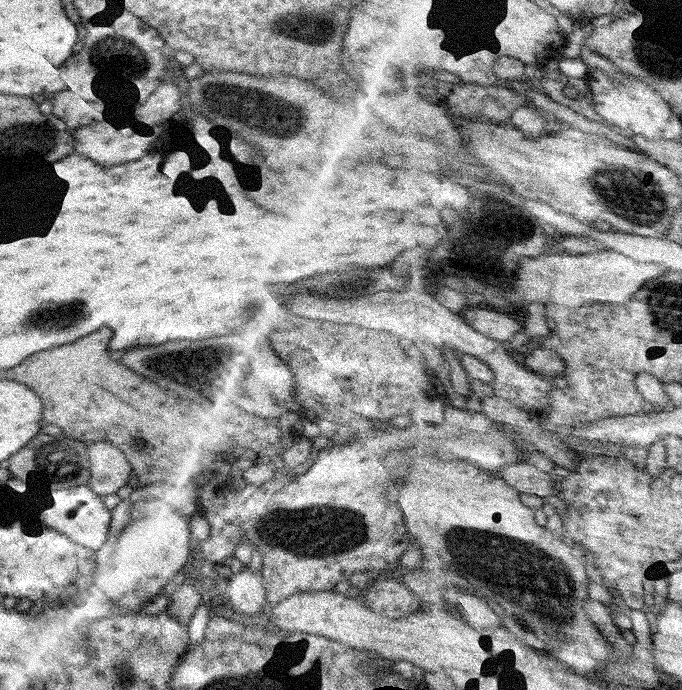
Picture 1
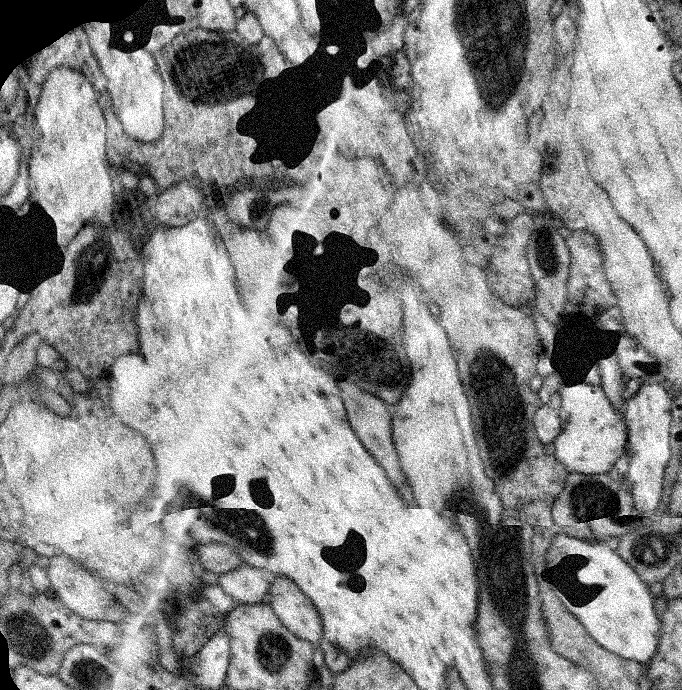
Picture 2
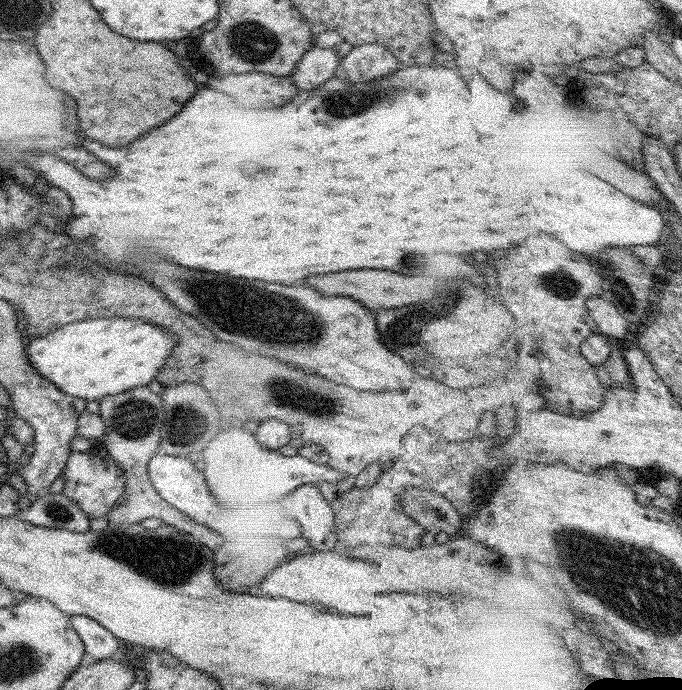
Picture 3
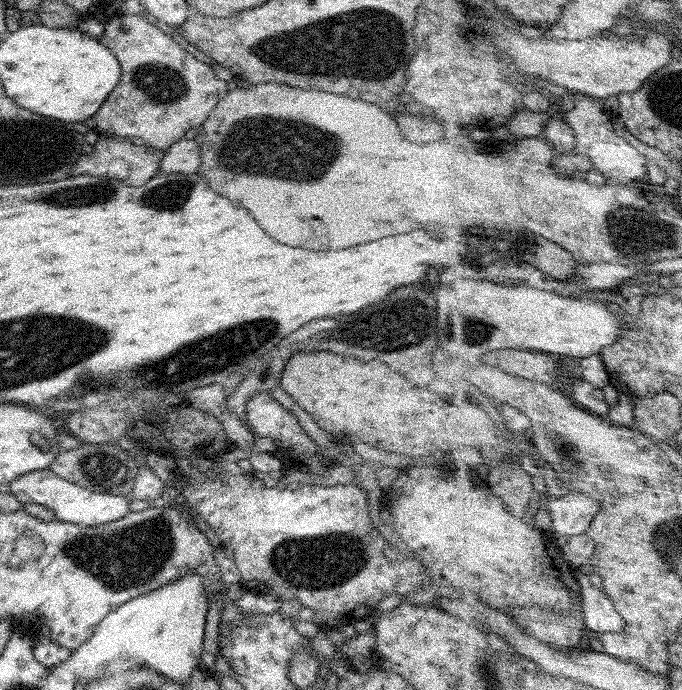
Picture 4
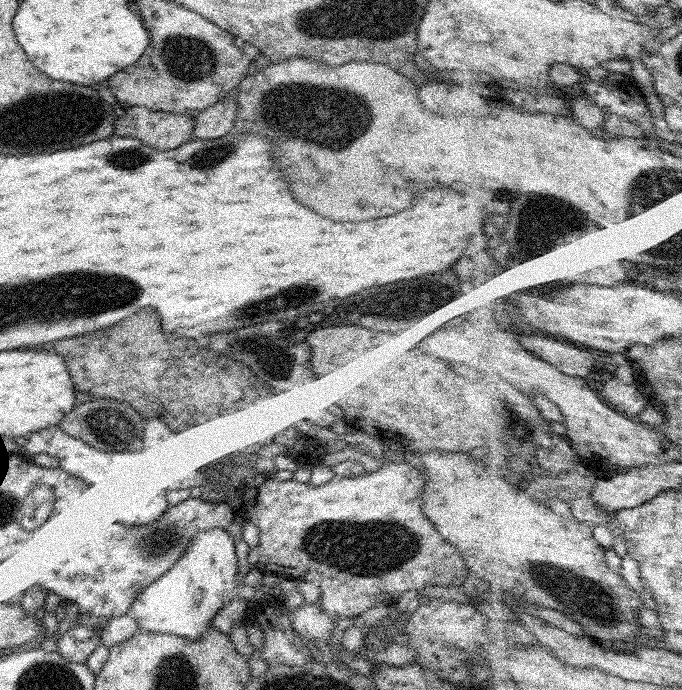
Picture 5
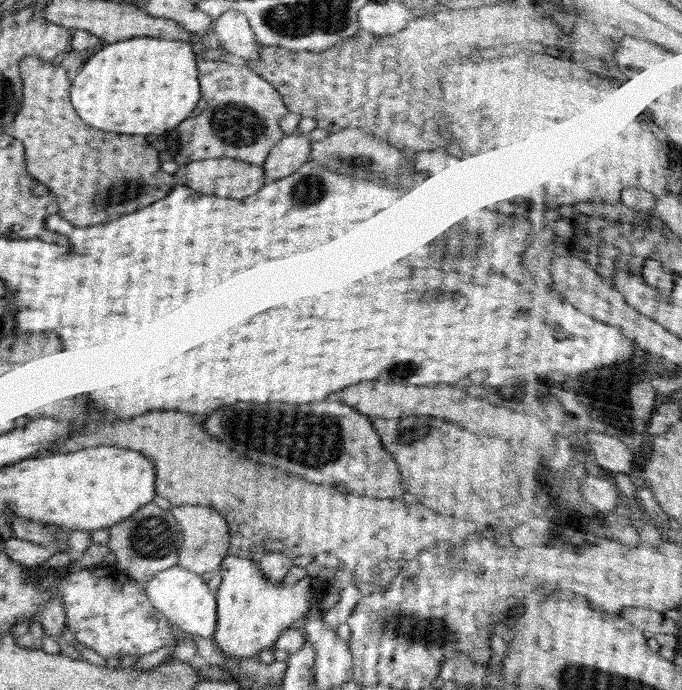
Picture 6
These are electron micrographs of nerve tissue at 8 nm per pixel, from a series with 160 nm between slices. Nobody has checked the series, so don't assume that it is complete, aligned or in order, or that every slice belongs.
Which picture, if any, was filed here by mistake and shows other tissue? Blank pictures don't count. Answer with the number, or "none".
none

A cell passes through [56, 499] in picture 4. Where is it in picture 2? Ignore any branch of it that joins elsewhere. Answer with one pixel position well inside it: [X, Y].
[647, 412]

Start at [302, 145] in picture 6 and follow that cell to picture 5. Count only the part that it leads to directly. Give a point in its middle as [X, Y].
[218, 120]

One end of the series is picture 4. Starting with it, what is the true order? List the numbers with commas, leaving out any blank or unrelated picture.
4, 5, 1, 6, 3, 2

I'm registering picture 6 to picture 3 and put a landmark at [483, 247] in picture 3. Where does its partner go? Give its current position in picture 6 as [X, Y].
[483, 378]

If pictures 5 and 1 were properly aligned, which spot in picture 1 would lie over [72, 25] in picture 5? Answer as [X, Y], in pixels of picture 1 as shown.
[19, 46]

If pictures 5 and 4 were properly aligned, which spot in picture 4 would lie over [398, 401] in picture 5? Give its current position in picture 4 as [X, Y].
[369, 412]

